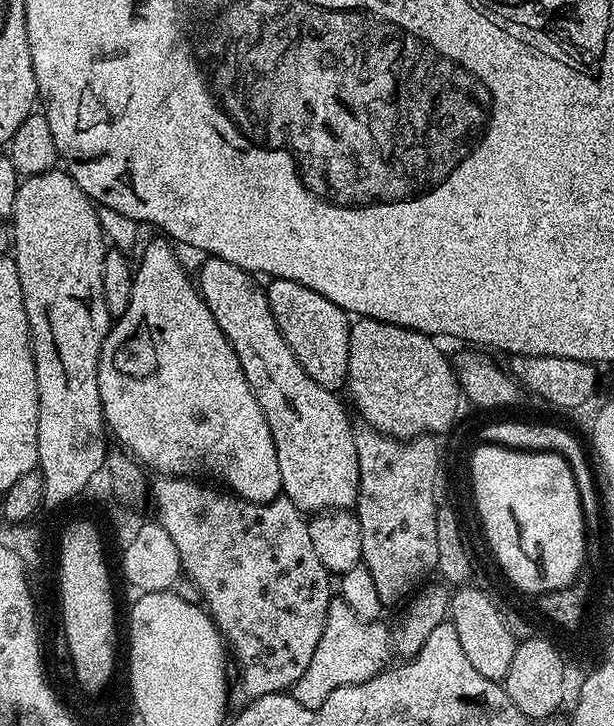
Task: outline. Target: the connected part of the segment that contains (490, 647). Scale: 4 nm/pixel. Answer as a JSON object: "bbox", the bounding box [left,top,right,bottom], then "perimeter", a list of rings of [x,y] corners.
{"bbox":[450,586,518,681],"perimeter":[[[460,586],[451,593],[450,623],[458,630],[462,642],[462,651],[466,659],[473,664],[474,670],[482,678],[503,681],[506,670],[510,670],[510,661],[514,659],[514,650],[518,640],[512,636],[507,626],[505,613],[483,592],[473,586]]]}

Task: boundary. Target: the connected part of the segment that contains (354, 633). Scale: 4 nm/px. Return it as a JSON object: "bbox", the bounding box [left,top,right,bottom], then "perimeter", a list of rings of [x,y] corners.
{"bbox":[290,598,394,708],"perimeter":[[[334,598],[326,610],[326,626],[322,626],[322,638],[318,638],[318,646],[314,649],[314,658],[310,658],[310,666],[306,666],[306,674],[298,678],[298,682],[290,690],[290,695],[302,706],[320,708],[342,686],[361,684],[374,678],[379,672],[389,667],[388,660],[394,656],[390,628],[380,624],[379,619],[363,620],[346,606],[346,602]]]}

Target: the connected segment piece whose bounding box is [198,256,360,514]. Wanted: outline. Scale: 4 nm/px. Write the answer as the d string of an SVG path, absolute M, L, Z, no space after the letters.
M217 256L207 257L203 262L200 280L198 276L200 296L210 314L214 314L214 322L218 322L222 334L226 334L234 354L238 354L238 362L242 362L242 374L246 374L246 382L250 382L250 390L254 398L258 398L262 414L266 414L266 422L274 438L274 450L278 450L278 474L282 474L283 495L305 514L351 509L360 489L358 446L353 421L348 421L348 412L339 400L339 395L318 386L318 382L314 382L306 370L302 370L298 358L294 358L290 346L286 346L286 338L282 338L278 322L274 322L267 291L256 281L259 279L253 273Z

